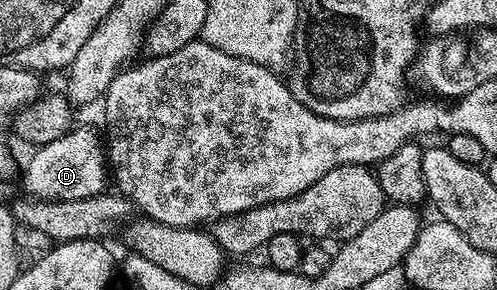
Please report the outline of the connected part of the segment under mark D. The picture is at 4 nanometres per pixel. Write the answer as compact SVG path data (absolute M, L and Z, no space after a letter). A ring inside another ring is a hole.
M74 127L48 145L38 147L35 152L28 161L22 179L25 189L23 192L27 196L44 200L82 200L105 192L106 179L108 183L108 159L99 132L97 135L86 127Z

